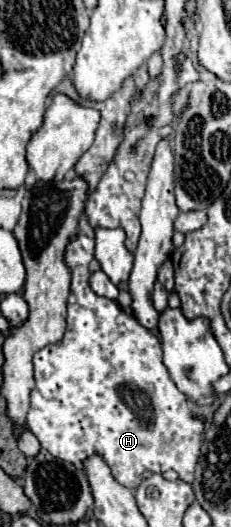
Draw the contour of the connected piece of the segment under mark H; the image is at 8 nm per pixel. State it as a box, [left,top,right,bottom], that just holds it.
[28,233,204,491]

